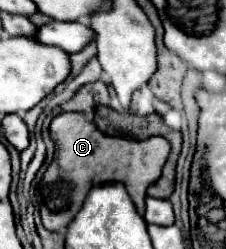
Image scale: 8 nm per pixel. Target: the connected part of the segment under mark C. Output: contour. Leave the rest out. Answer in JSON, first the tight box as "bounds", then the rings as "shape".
{"bounds":[38,112,170,230],"shape":[[[80,112],[58,114],[50,124],[50,136],[56,144],[56,154],[38,186],[38,192],[42,194],[40,216],[46,230],[64,230],[82,208],[90,188],[106,182],[122,182],[136,204],[136,210],[144,214],[146,190],[160,178],[162,166],[170,154],[166,138],[152,136],[146,140],[134,140],[124,136],[106,136]]]}

